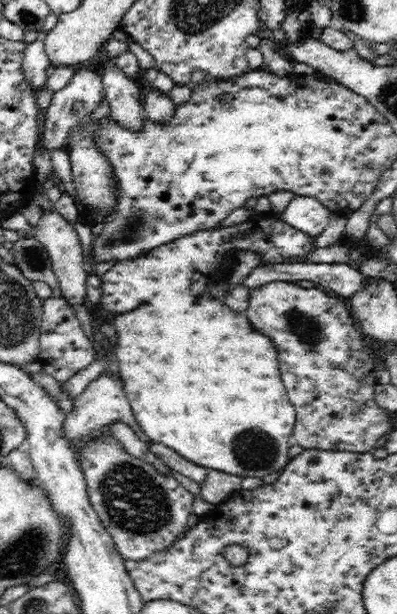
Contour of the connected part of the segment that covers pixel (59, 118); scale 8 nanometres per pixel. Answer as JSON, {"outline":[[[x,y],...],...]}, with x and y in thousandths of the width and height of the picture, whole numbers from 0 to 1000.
{"outline":[[[227,106],[186,111],[176,135],[151,148],[134,150],[134,160],[113,181],[113,202],[108,210],[108,236],[121,244],[166,238],[171,217],[186,204],[196,204],[212,191],[242,179],[262,161],[262,147],[254,122]]]}

